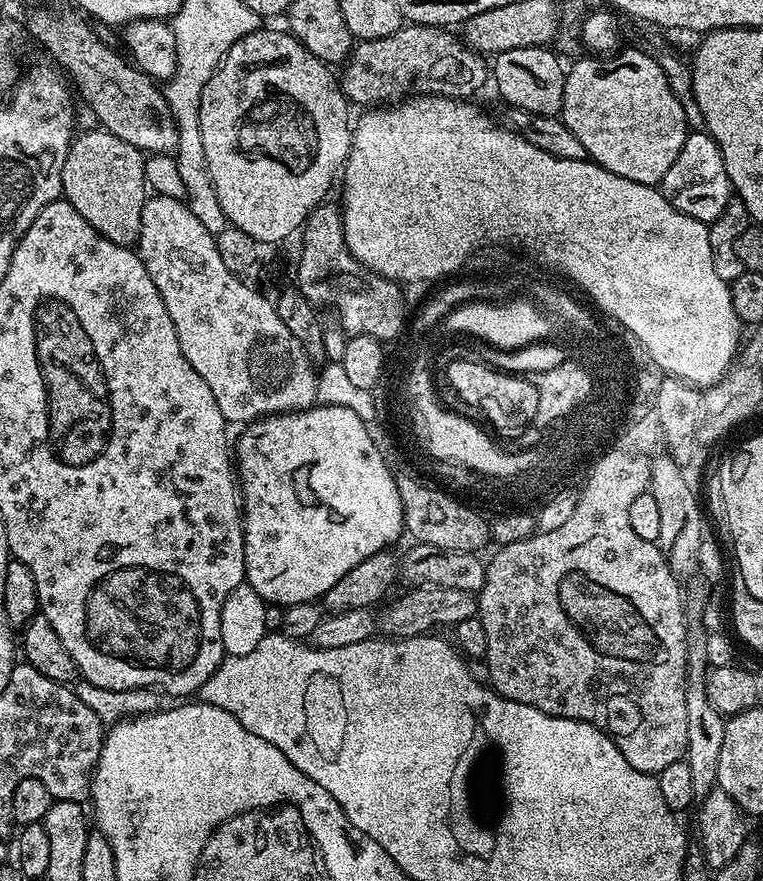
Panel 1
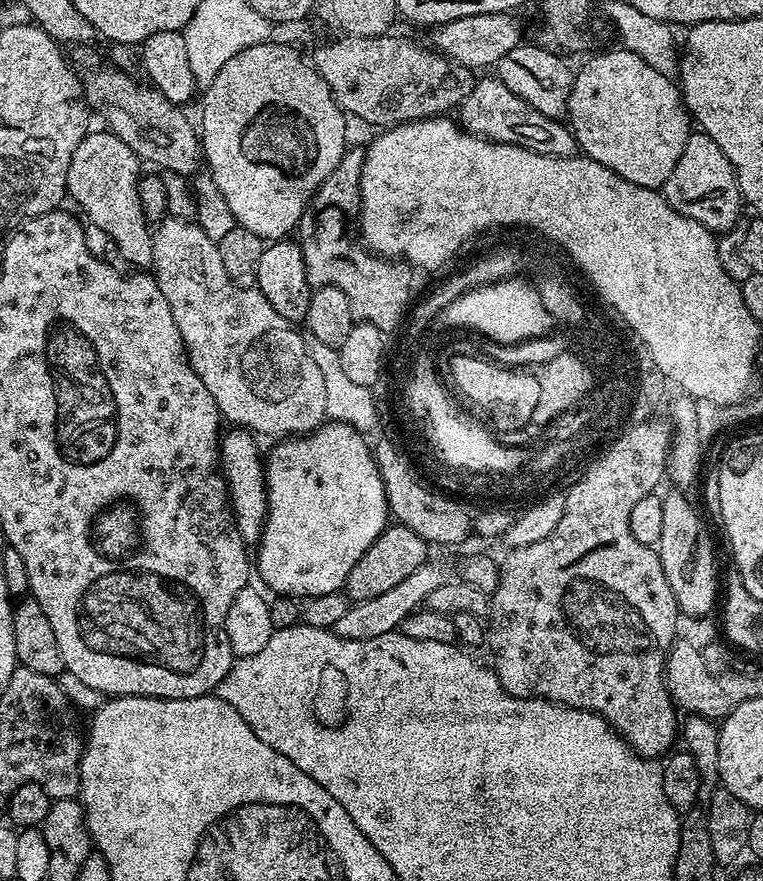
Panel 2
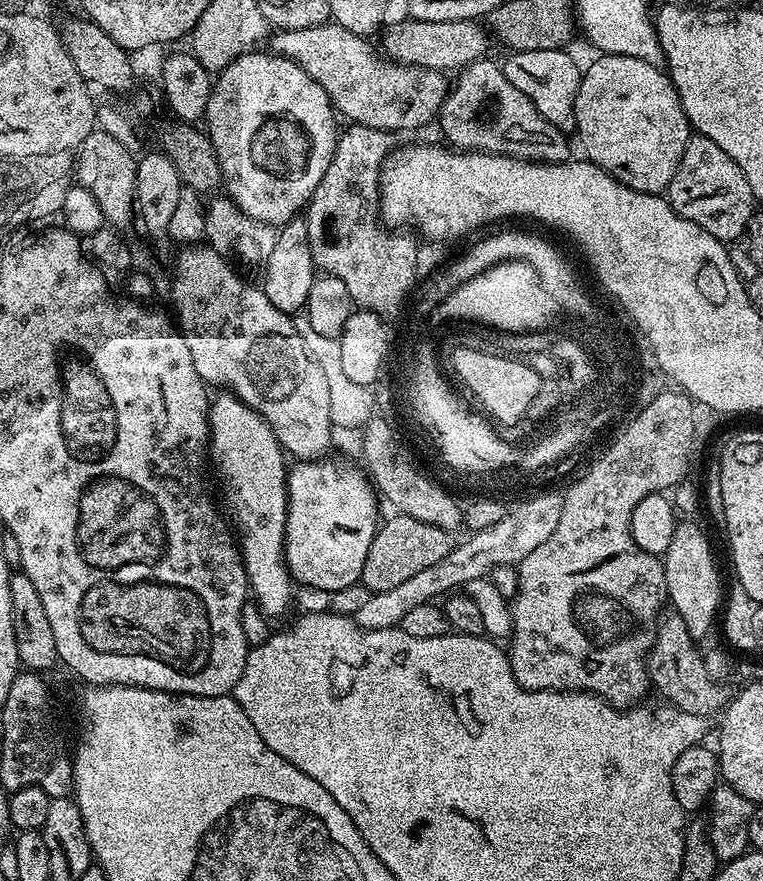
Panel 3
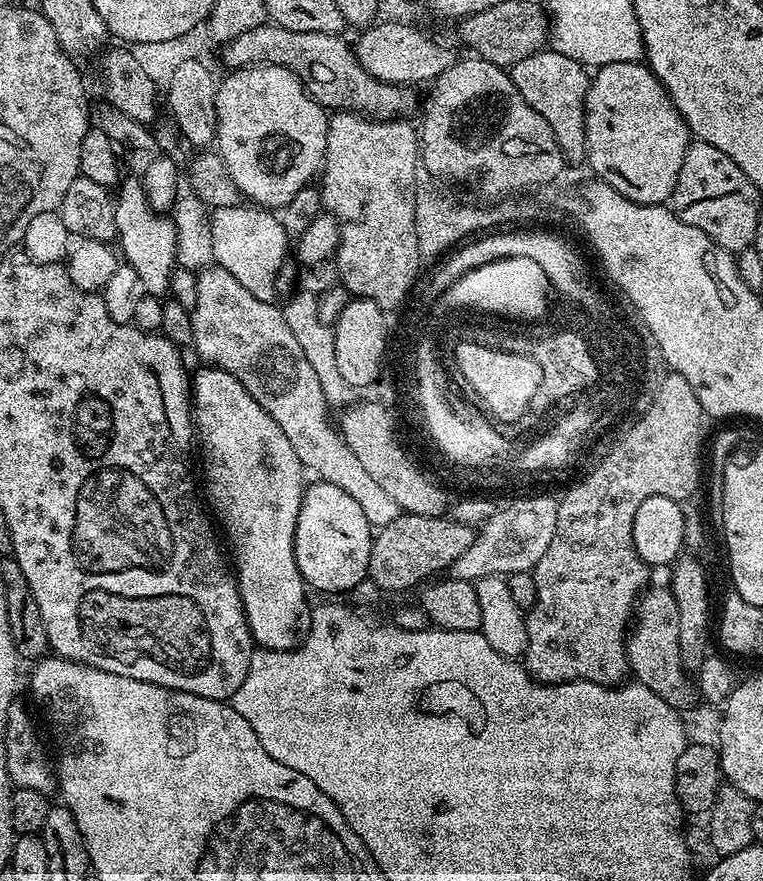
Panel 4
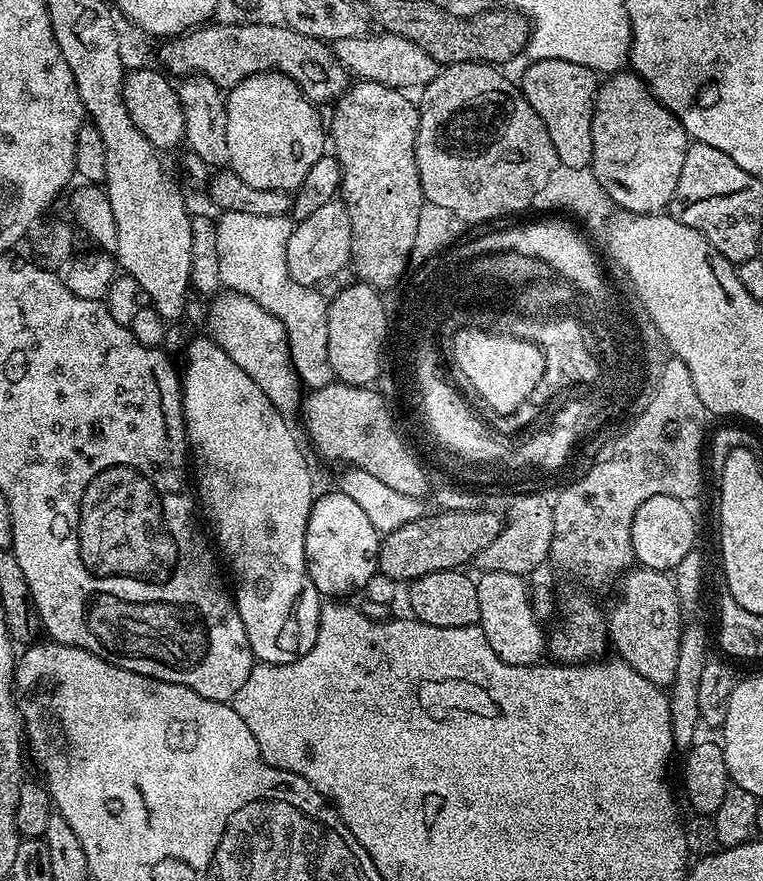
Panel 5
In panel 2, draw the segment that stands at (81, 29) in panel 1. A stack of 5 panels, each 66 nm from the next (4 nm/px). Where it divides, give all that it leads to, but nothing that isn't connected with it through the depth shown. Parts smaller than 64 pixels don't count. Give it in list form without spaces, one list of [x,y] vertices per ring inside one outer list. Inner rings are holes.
[[[88,68],[82,72],[82,87],[85,101],[93,113],[96,112],[105,120],[107,131],[112,132],[122,142],[134,150],[145,165],[157,164],[164,172],[177,172],[180,176],[191,177],[202,164],[202,145],[198,135],[197,125],[187,116],[185,109],[163,96],[156,87],[147,83],[139,84],[132,76],[119,72],[116,68]]]

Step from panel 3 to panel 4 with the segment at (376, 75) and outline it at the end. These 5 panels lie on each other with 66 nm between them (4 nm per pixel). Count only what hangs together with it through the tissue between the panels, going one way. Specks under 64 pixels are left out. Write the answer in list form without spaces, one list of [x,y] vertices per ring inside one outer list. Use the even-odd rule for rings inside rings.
[[[265,22],[254,30],[246,30],[246,34],[238,34],[233,40],[223,45],[225,69],[248,68],[252,64],[273,64],[290,70],[297,76],[304,89],[320,103],[325,110],[347,110],[371,116],[378,120],[395,120],[404,118],[412,108],[412,96],[407,87],[398,84],[387,84],[376,80],[358,62],[353,45],[343,40],[343,35],[331,32],[295,32],[279,28],[277,24]]]

